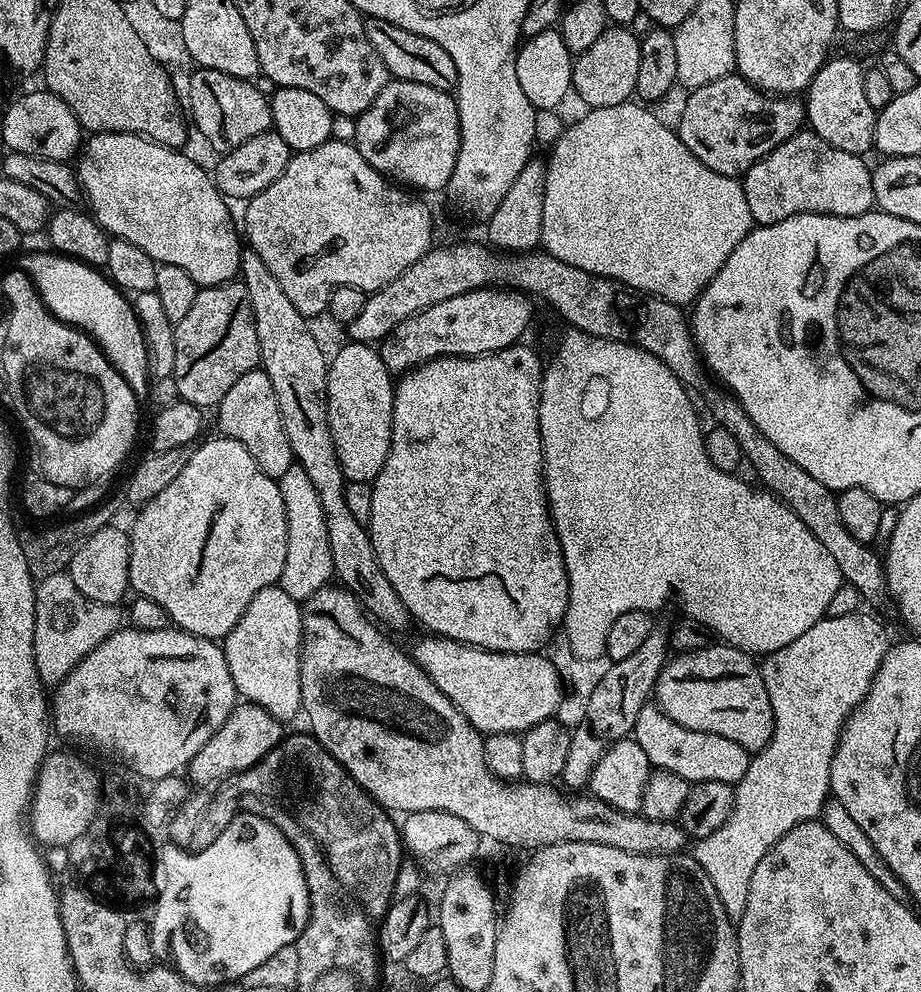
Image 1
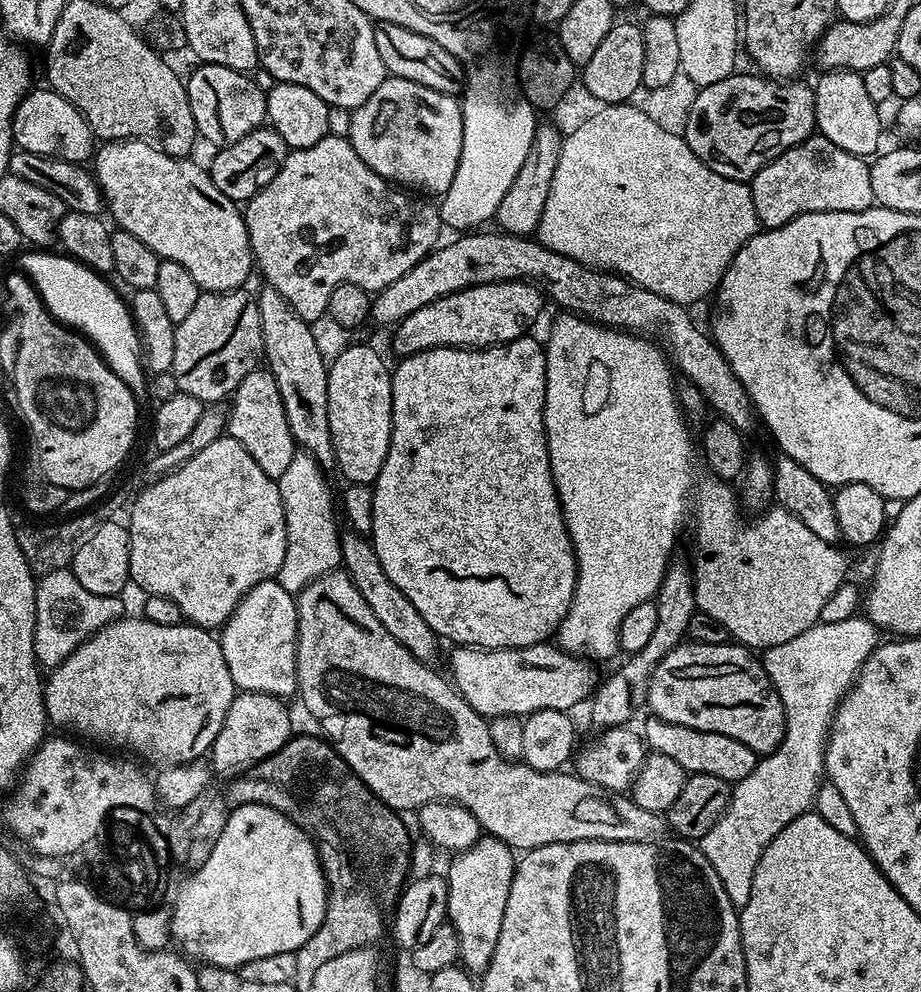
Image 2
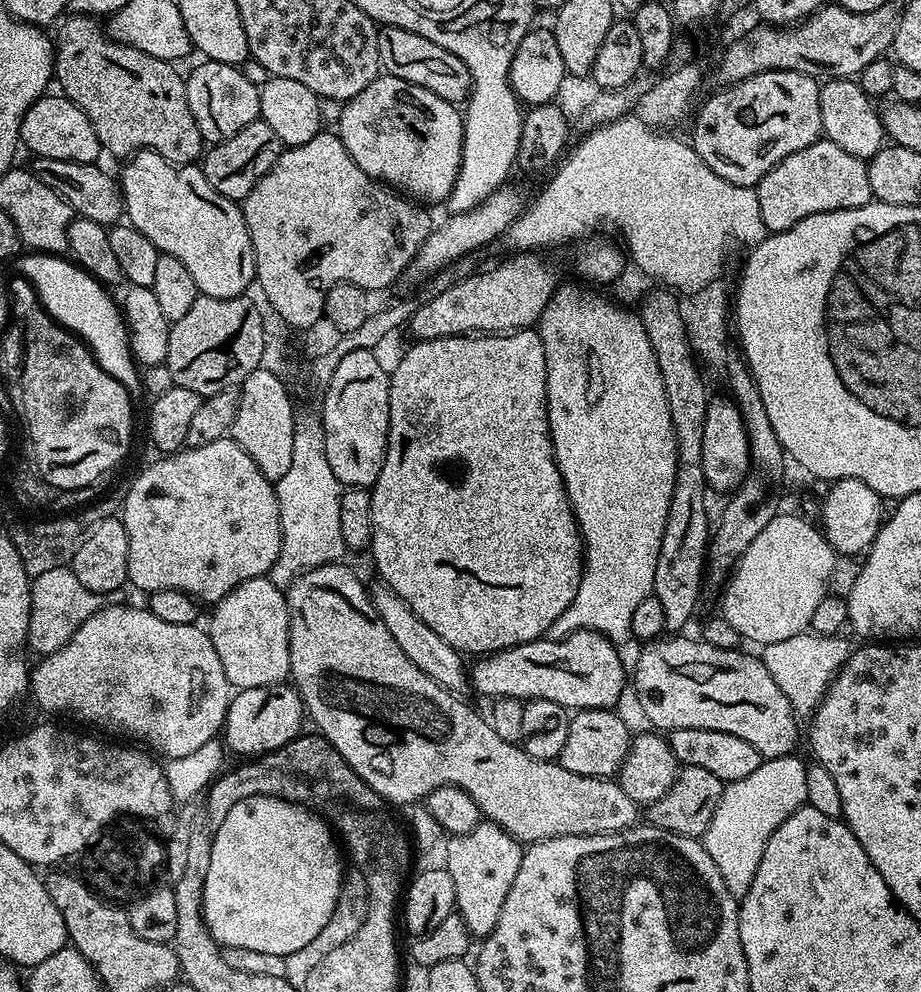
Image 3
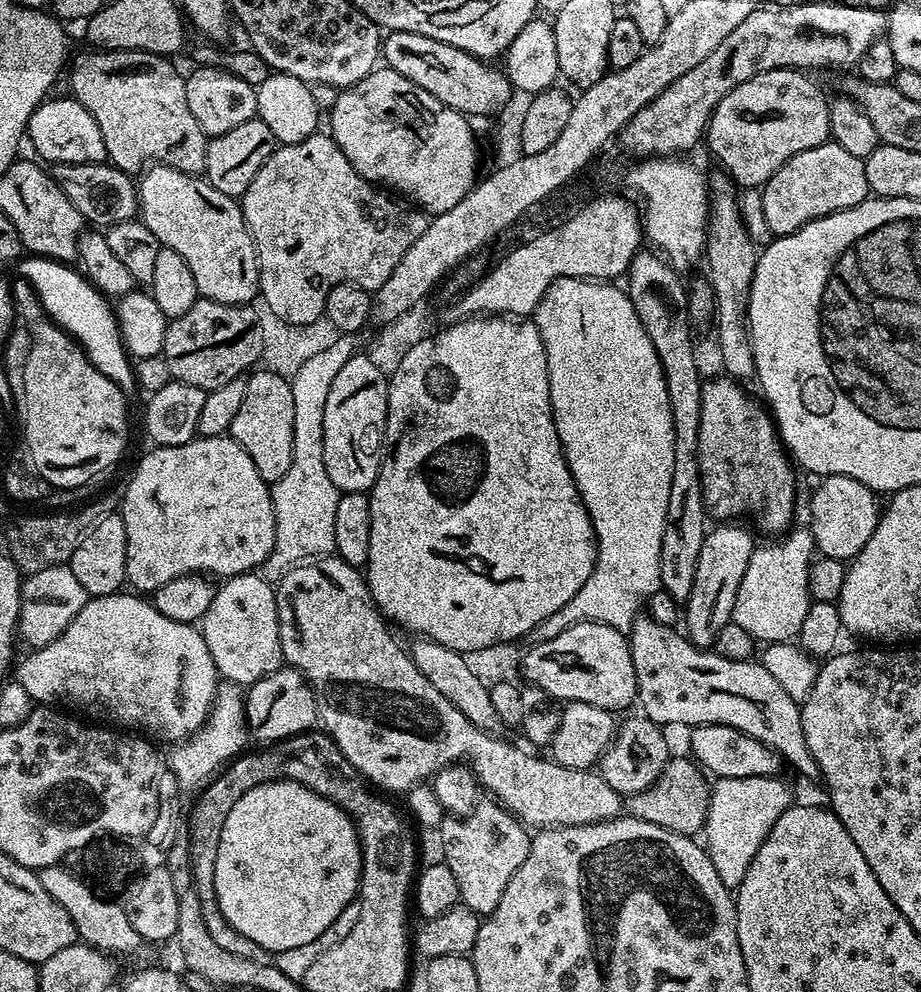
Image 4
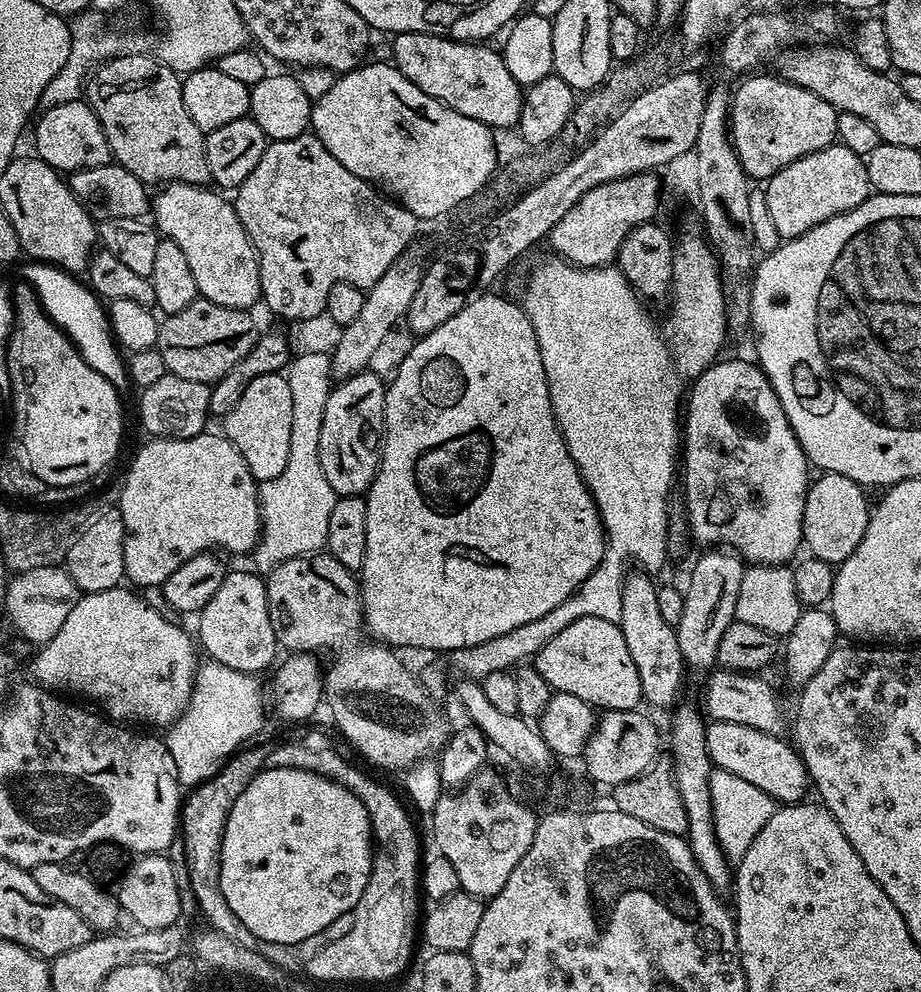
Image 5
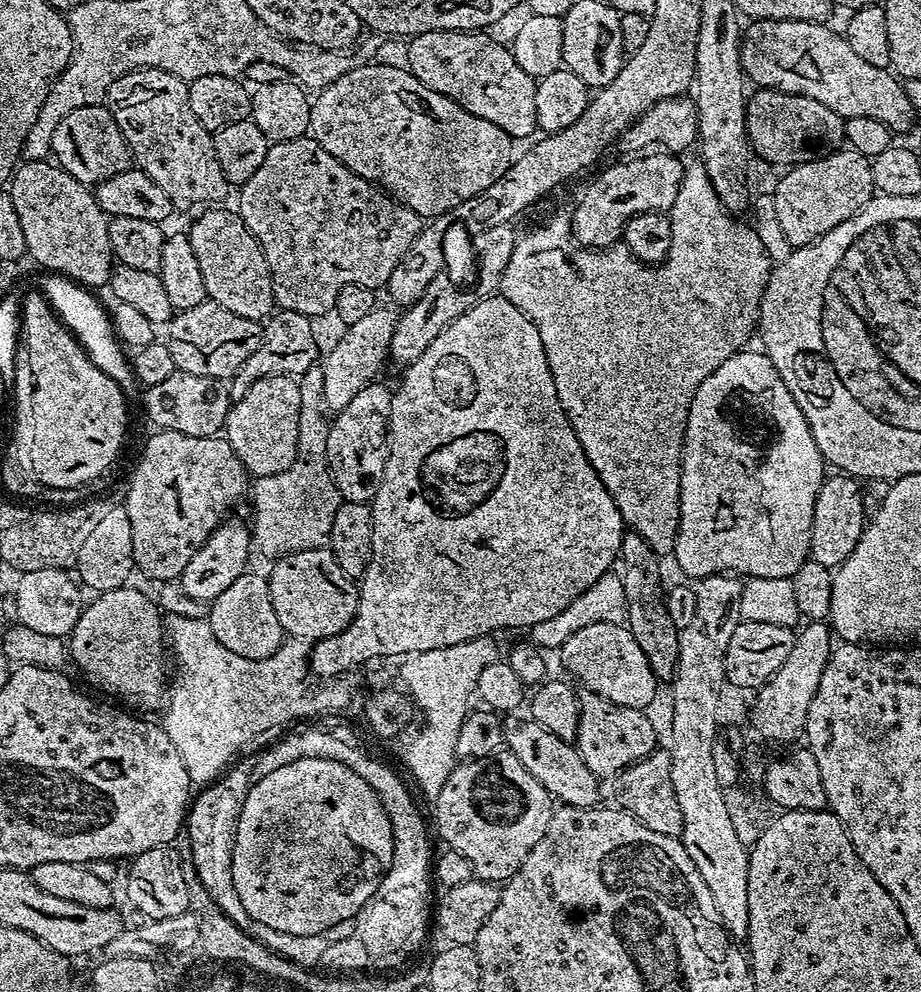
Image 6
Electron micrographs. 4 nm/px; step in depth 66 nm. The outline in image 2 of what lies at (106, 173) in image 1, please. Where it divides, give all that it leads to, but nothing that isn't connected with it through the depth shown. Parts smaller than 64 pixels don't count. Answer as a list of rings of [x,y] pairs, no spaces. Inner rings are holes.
[[[114,140],[101,143],[95,149],[95,160],[96,168],[94,167],[94,175],[97,184],[100,186],[100,191],[104,193],[106,212],[109,212],[116,219],[115,227],[119,231],[134,234],[134,238],[142,238],[142,242],[146,242],[146,246],[150,246],[150,250],[154,250],[154,254],[158,254],[161,260],[173,260],[178,262],[178,266],[186,266],[186,271],[190,273],[190,278],[194,278],[194,282],[198,282],[198,286],[203,291],[234,292],[243,289],[247,285],[244,283],[247,282],[248,275],[254,272],[254,257],[243,211],[238,207],[237,201],[226,198],[226,194],[222,194],[222,190],[218,190],[218,186],[214,186],[211,176],[208,175],[203,167],[199,168],[192,161],[192,158],[167,156],[161,148],[157,148],[155,144],[148,144],[145,140]]]

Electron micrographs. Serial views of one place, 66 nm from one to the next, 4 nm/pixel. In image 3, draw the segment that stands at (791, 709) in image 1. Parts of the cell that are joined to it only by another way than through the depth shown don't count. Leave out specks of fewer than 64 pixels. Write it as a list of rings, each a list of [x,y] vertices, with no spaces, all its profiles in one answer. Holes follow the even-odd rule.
[[[809,630],[794,638],[786,638],[783,642],[763,645],[762,659],[766,670],[770,670],[770,678],[778,682],[782,694],[790,698],[797,717],[808,718],[815,713],[818,705],[823,702],[828,687],[832,685],[832,679],[848,660],[850,647],[842,637],[840,634],[821,636]],[[799,755],[779,756],[764,760],[754,774],[725,783],[722,798],[718,798],[718,810],[710,818],[702,837],[704,852],[716,867],[724,888],[735,898],[743,898],[754,882],[758,862],[766,850],[766,842],[794,814],[805,807],[808,800],[808,764],[799,760]]]

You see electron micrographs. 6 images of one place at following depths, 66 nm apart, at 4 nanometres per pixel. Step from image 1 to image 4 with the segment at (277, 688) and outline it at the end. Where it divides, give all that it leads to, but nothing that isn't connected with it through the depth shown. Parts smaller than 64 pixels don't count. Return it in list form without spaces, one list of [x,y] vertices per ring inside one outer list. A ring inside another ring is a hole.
[[[255,571],[230,576],[219,585],[202,621],[204,641],[214,658],[217,673],[225,681],[247,686],[282,667],[284,655],[278,634],[276,590]]]

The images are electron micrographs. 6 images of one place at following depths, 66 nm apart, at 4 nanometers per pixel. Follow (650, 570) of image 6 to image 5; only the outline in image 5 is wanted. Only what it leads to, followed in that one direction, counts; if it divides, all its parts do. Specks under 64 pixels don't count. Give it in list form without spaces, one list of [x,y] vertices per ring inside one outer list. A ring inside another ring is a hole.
[[[643,570],[629,571],[622,586],[622,618],[619,626],[630,649],[630,658],[638,666],[638,678],[642,682],[642,697],[656,708],[671,709],[677,703],[680,683],[684,680],[686,665],[678,650],[678,638],[673,624],[666,622],[658,610],[657,581]]]

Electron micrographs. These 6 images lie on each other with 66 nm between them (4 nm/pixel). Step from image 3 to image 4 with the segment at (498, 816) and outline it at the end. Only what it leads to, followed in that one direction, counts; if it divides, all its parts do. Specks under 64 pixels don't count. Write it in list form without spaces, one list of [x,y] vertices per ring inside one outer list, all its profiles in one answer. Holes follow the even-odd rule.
[[[335,554],[324,555],[319,558],[309,559],[307,562],[299,563],[292,567],[275,585],[276,590],[276,605],[278,606],[278,634],[280,635],[280,645],[282,646],[282,654],[284,655],[283,663],[290,668],[297,668],[304,675],[308,685],[312,687],[313,694],[316,695],[316,711],[318,713],[319,723],[324,723],[324,728],[327,735],[330,737],[337,750],[341,752],[345,761],[350,765],[353,764],[359,775],[363,777],[369,785],[375,786],[377,789],[388,792],[407,793],[416,785],[423,785],[425,781],[436,775],[443,768],[447,768],[449,764],[466,761],[467,767],[471,768],[475,774],[477,781],[482,785],[485,793],[491,794],[499,803],[503,804],[521,824],[531,826],[536,830],[546,828],[561,828],[567,824],[593,824],[594,822],[602,822],[603,820],[615,820],[622,812],[622,796],[610,788],[608,782],[604,781],[599,771],[589,769],[570,769],[556,763],[551,758],[543,760],[540,756],[535,756],[527,747],[519,748],[516,744],[507,744],[504,740],[499,740],[499,735],[483,732],[478,726],[474,726],[474,722],[470,722],[470,718],[466,718],[466,714],[462,714],[462,710],[458,710],[458,706],[454,706],[454,702],[450,702],[450,698],[443,697],[426,680],[425,674],[418,670],[411,656],[405,649],[400,649],[398,641],[392,637],[393,629],[389,627],[383,616],[380,614],[380,609],[376,607],[372,601],[372,595],[368,592],[368,581],[365,573],[361,569],[350,566],[339,556]]]

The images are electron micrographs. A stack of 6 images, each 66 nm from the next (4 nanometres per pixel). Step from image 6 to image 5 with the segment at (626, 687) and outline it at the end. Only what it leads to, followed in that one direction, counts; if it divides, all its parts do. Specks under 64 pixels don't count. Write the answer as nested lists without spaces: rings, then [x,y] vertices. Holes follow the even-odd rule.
[[[578,618],[578,622],[570,622],[566,630],[554,634],[554,638],[550,638],[546,646],[542,646],[534,663],[549,689],[572,694],[597,709],[630,711],[641,707],[642,682],[638,678],[638,666],[634,666],[634,658],[630,658],[630,649],[626,646],[626,638],[619,624],[606,622],[606,618]]]

